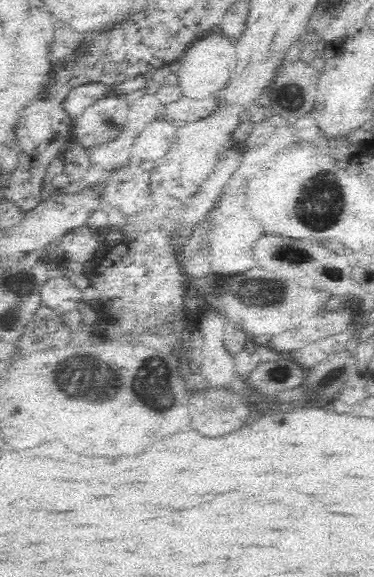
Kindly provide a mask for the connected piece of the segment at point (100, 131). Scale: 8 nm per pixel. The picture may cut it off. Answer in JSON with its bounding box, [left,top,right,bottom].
[73,97,128,150]

